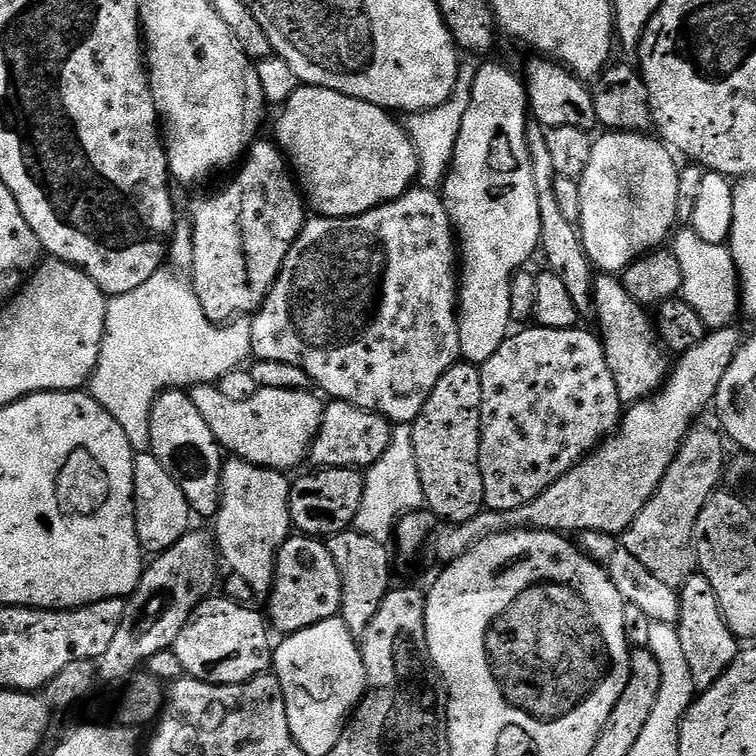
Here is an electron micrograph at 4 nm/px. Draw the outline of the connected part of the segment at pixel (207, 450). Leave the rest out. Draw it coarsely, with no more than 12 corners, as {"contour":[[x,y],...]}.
{"contour":[[187,391],[150,418],[152,455],[197,517],[215,517],[226,456]]}

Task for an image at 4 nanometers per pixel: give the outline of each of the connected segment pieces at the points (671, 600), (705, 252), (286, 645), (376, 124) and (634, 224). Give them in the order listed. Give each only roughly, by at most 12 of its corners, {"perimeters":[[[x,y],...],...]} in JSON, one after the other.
{"perimeters":[[[610,532],[578,544],[608,570],[625,604],[653,625],[680,622],[680,593],[656,578]],[[691,226],[670,240],[679,295],[705,329],[729,327],[741,299],[731,250]],[[338,614],[285,635],[274,674],[290,716],[347,717],[368,691],[360,644]],[[298,86],[275,143],[313,213],[361,216],[420,175],[389,109]],[[655,135],[593,143],[578,227],[601,273],[659,249],[680,168]]]}

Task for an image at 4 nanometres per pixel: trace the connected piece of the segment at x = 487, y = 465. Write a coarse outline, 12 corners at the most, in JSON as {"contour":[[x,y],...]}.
{"contour":[[595,331],[479,365],[484,506],[534,502],[620,426]]}

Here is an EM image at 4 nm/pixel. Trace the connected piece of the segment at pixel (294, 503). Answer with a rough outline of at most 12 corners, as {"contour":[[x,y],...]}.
{"contour":[[321,468],[291,481],[297,533],[349,531],[364,472]]}

